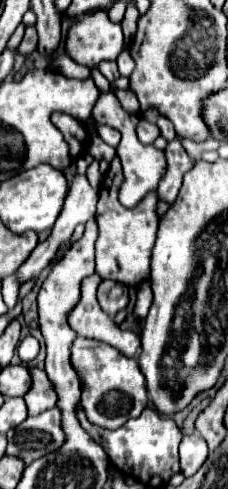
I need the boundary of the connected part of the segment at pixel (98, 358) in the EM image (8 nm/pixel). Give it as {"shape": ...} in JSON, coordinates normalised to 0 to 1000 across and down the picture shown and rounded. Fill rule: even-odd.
{"shape":[[[329,691],[311,708],[311,744],[355,773],[355,830],[399,867],[504,879],[557,859],[601,855],[645,830],[645,793],[627,785],[627,765],[610,761],[592,732],[557,732],[522,716],[434,695]]]}

